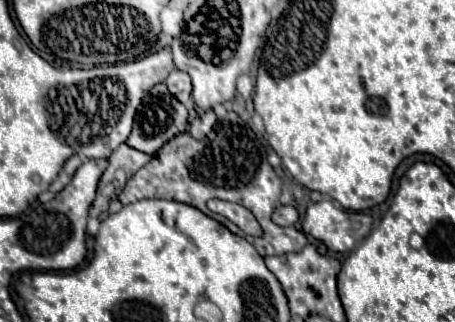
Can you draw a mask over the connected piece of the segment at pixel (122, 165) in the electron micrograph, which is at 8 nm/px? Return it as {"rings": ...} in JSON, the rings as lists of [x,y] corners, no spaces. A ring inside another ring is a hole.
{"rings":[[[121,144],[111,156],[109,156],[109,166],[107,170],[103,172],[103,178],[99,182],[99,194],[105,194],[105,196],[97,196],[89,214],[91,216],[99,216],[103,212],[107,212],[109,208],[109,202],[119,198],[117,194],[123,190],[125,182],[141,168],[145,166],[147,162],[151,160],[149,154],[145,152],[139,152],[127,144]]]}

